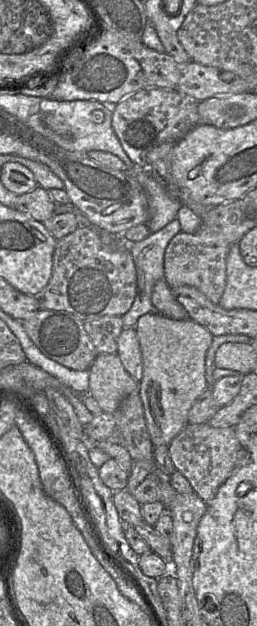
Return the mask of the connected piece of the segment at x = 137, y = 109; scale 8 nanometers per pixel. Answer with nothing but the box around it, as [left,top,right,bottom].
[112,89,200,167]

